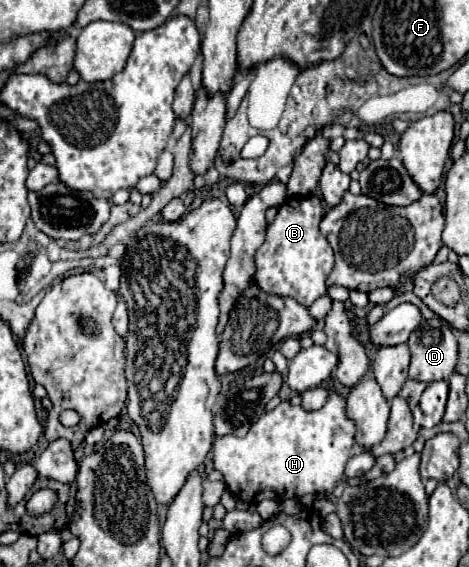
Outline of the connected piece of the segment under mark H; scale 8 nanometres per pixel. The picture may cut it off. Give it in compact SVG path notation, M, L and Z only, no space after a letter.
M329 390L329 398L319 410L305 410L283 400L277 408L265 412L245 438L221 436L213 442L213 466L225 476L225 484L239 500L299 500L303 494L333 492L343 480L343 468L349 458L363 452L355 440L357 426L347 416L345 398Z

